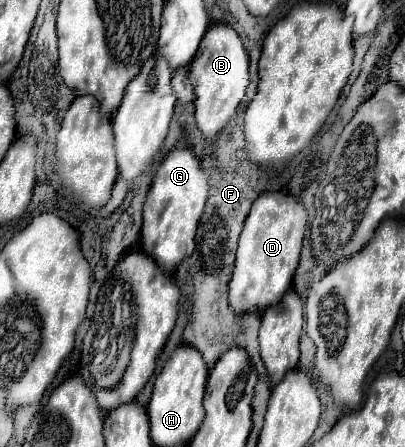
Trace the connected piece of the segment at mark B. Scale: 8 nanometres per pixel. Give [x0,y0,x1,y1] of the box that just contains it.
[190,24,248,140]

